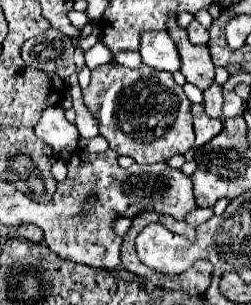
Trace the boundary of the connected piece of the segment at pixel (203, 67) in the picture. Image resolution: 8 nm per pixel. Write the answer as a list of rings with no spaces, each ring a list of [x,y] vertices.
[[[170,16],[168,20],[168,34],[172,36],[180,58],[182,58],[182,68],[180,72],[186,76],[188,82],[198,86],[200,90],[206,90],[214,82],[214,64],[210,60],[208,46],[194,46],[190,44],[186,30],[176,26],[176,16]]]

